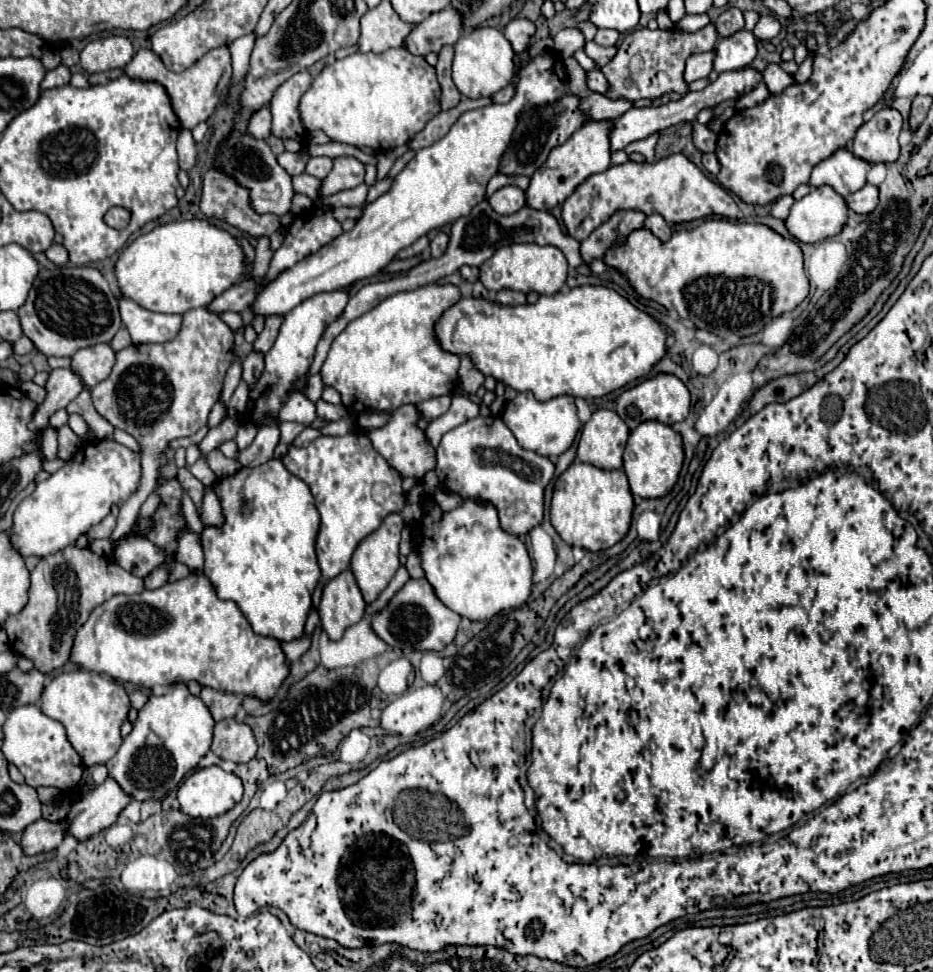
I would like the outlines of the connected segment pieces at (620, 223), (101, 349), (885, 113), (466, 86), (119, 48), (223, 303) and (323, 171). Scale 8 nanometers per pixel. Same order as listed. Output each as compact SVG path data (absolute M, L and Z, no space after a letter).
M627 209L617 211L609 221L605 221L601 227L597 227L585 241L581 241L581 257L585 263L589 263L593 257L601 259L603 253L617 245L631 229L639 229L645 223L645 213Z
M107 343L79 349L71 357L71 371L81 379L83 387L91 389L109 377L115 363L115 353Z
M895 109L877 111L865 125L859 127L851 153L871 165L893 163L899 157L899 131L903 127L901 113Z
M477 27L471 33L461 35L461 39L453 45L453 81L463 97L477 99L477 97L491 97L507 81L513 77L513 49L509 41L503 37L499 29L493 27Z
M105 37L95 39L85 45L81 51L81 67L87 73L109 71L117 67L125 67L133 59L135 51L127 37Z
M247 277L247 281L233 285L231 289L227 289L219 297L215 297L207 309L217 315L221 315L225 311L239 313L239 311L247 309L251 305L251 301L255 301L255 283L253 283L253 277Z
M311 157L309 163L307 163L307 173L317 177L317 179L323 179L333 167L333 159L331 157Z

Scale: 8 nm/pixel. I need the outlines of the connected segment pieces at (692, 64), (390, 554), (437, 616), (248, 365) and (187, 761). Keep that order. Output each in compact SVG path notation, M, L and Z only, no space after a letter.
M715 51L711 53L697 53L697 55L691 55L687 59L687 65L685 65L685 73L683 73L683 79L685 83L693 83L697 79L703 79L711 73L713 69L713 57L715 57Z
M389 513L383 523L379 525L379 529L375 529L373 533L369 533L355 549L353 557L351 557L351 571L357 579L357 585L363 593L363 599L367 603L375 601L377 595L389 585L389 581L393 579L395 571L399 569L399 539L401 539L401 529L403 529L403 519L399 513Z
M409 579L385 609L377 611L371 619L371 627L387 645L401 651L443 651L457 633L461 617L447 609L433 593L427 579Z
M249 353L249 357L243 361L243 381L247 387L253 387L255 381L263 373L263 355L261 353Z
M177 681L171 691L151 695L139 709L131 733L123 739L119 751L107 761L109 777L113 777L125 793L135 801L147 797L163 799L169 791L177 789L189 771L199 765L199 759L209 751L213 739L213 717L201 697L191 695L185 683Z

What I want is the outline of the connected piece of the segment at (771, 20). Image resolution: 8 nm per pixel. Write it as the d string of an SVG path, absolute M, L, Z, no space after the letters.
M761 15L757 25L755 25L755 29L753 29L753 35L757 39L765 41L765 39L777 37L779 31L781 31L781 23L779 23L779 19L775 15Z

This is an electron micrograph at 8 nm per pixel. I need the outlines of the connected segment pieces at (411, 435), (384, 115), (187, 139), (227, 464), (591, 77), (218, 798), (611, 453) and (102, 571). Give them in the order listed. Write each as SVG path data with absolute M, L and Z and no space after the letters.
M403 405L403 407L395 409L395 411L391 411L391 419L389 419L389 423L385 427L367 431L367 435L373 441L375 449L379 449L379 453L389 461L389 465L393 469L399 471L401 477L423 479L425 471L435 467L435 451L431 449L431 445L427 445L423 431L415 427L417 419L419 419L419 413L417 413L415 405Z
M403 47L381 55L355 53L327 65L313 79L299 101L299 115L309 133L323 131L331 141L387 151L405 145L441 111L439 93L435 69Z
M181 129L179 139L177 139L177 153L179 153L179 167L189 171L195 165L195 157L197 157L197 149L195 149L191 131Z
M211 451L205 459L207 459L209 467L213 469L213 473L215 473L219 479L221 479L221 477L227 477L227 475L233 475L233 473L237 473L237 471L241 469L239 461L227 459L227 457L221 455L219 451Z
M599 69L587 71L587 87L591 91L597 91L597 93L605 93L607 91L607 81L605 81L605 77L603 77L603 73Z
M221 767L195 769L179 787L181 811L191 817L217 817L241 801L243 785Z
M597 409L581 429L577 459L599 469L621 469L621 455L627 437L629 427L615 411Z
M75 543L43 557L37 567L31 571L29 601L21 613L9 617L3 629L9 635L13 649L35 663L35 669L49 675L55 669L61 669L69 659L71 641L75 629L87 621L91 609L107 601L117 593L133 595L145 589L143 579L125 571L115 561L95 555L89 547L77 547Z

